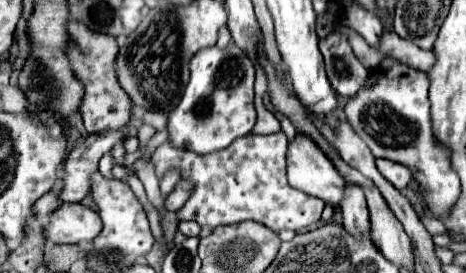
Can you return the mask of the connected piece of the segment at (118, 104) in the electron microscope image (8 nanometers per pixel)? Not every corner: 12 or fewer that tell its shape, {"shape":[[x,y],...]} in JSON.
{"shape":[[69,20],[67,58],[85,86],[89,134],[129,122],[117,40]]}

